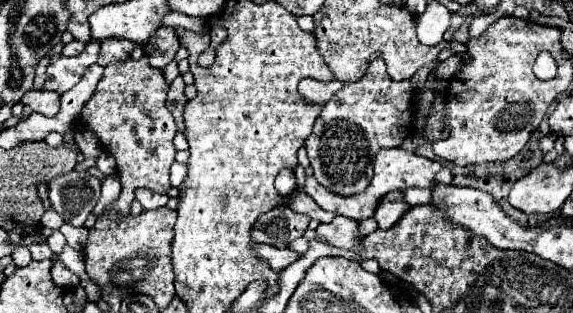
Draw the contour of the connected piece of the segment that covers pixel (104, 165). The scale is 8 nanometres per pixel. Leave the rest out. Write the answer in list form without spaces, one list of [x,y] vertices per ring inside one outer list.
[[[103,152],[103,154],[99,154],[99,158],[97,158],[97,168],[107,176],[107,174],[113,174],[115,172],[115,158],[111,156],[111,154],[107,154],[107,152]]]

